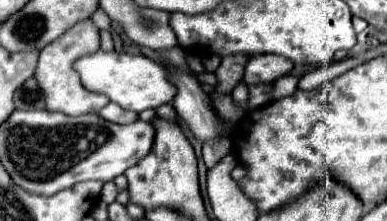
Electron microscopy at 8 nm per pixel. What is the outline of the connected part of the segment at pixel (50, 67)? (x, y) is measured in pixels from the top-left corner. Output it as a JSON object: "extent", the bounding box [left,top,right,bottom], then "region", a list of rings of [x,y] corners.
{"extent":[34,18,108,116],"region":[[[88,18],[88,22],[80,22],[80,26],[74,26],[72,30],[68,30],[68,34],[64,34],[64,38],[58,38],[56,42],[52,42],[52,46],[46,46],[40,52],[34,78],[40,86],[40,90],[44,92],[46,110],[62,112],[68,116],[80,116],[80,114],[98,112],[108,104],[108,98],[104,98],[102,94],[92,94],[92,92],[84,90],[84,86],[80,86],[80,78],[78,78],[76,70],[72,70],[74,58],[80,58],[84,54],[92,54],[98,48],[100,48],[98,28]]]}

